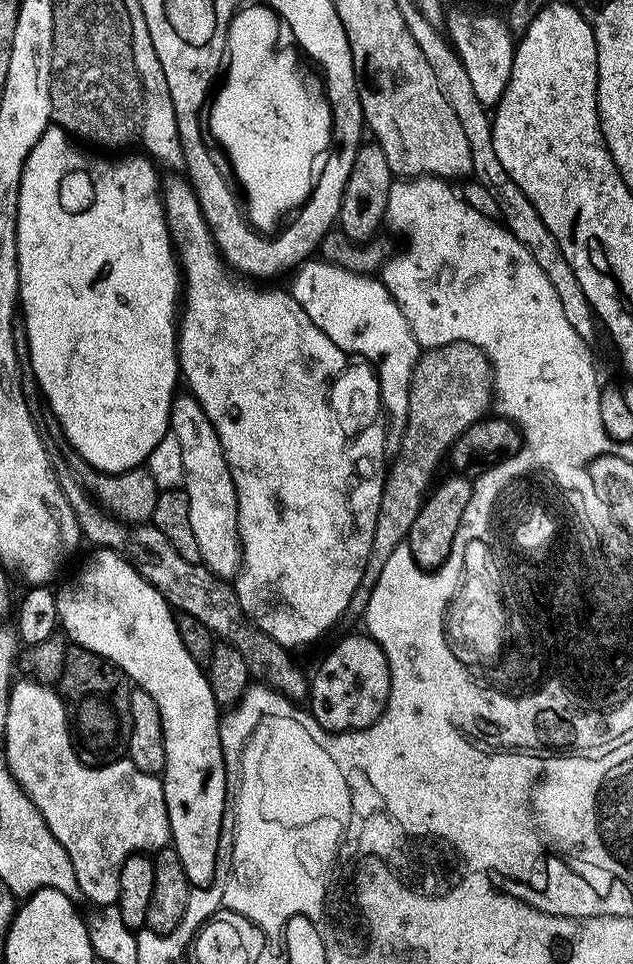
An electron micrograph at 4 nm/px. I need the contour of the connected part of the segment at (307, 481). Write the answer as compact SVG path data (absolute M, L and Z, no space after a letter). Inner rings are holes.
M168 174L165 175L162 180L162 195L164 197L164 213L168 219L168 229L172 235L172 246L176 249L176 254L178 257L178 263L182 273L182 288L186 293L186 299L182 304L182 315L178 320L178 343L180 345L180 370L182 373L183 383L186 385L188 383L187 391L191 395L196 397L197 402L202 406L202 410L206 410L206 418L210 418L210 422L214 422L214 430L218 430L218 438L222 438L222 450L226 450L226 462L230 466L232 471L232 477L234 478L234 486L238 490L238 510L240 511L240 540L244 544L244 562L242 565L242 575L235 581L234 587L236 590L236 595L239 596L242 606L244 607L244 613L254 621L262 631L265 632L270 638L274 638L274 642L278 642L283 646L283 648L289 650L297 650L296 648L308 648L311 644L316 644L344 615L349 615L352 612L352 603L354 598L358 594L358 590L364 587L364 576L368 573L368 561L372 558L372 547L374 546L374 534L376 533L376 527L380 521L380 507L382 506L382 498L384 497L384 487L380 485L380 460L385 463L389 463L390 460L390 441L386 438L384 433L385 425L381 423L382 420L382 409L380 404L372 404L372 420L379 423L376 425L377 436L368 436L368 424L364 424L364 436L356 436L356 440L352 440L352 444L348 444L348 440L344 440L344 434L351 430L351 426L356 424L356 420L352 420L353 412L356 412L356 408L352 408L352 412L344 412L344 408L336 408L336 400L344 400L344 396L336 396L336 380L344 380L344 377L349 377L349 375L354 371L353 361L347 352L343 352L338 346L334 344L314 324L310 318L310 314L306 314L306 310L297 302L295 296L292 295L291 291L284 290L284 292L263 292L260 288L255 288L252 284L240 284L236 285L236 280L234 277L228 273L228 268L224 265L225 257L222 255L221 249L216 243L216 239L212 237L212 228L209 227L206 222L206 218L202 214L202 206L198 202L196 197L196 192L192 189L192 185L188 183L187 179L180 174Z

